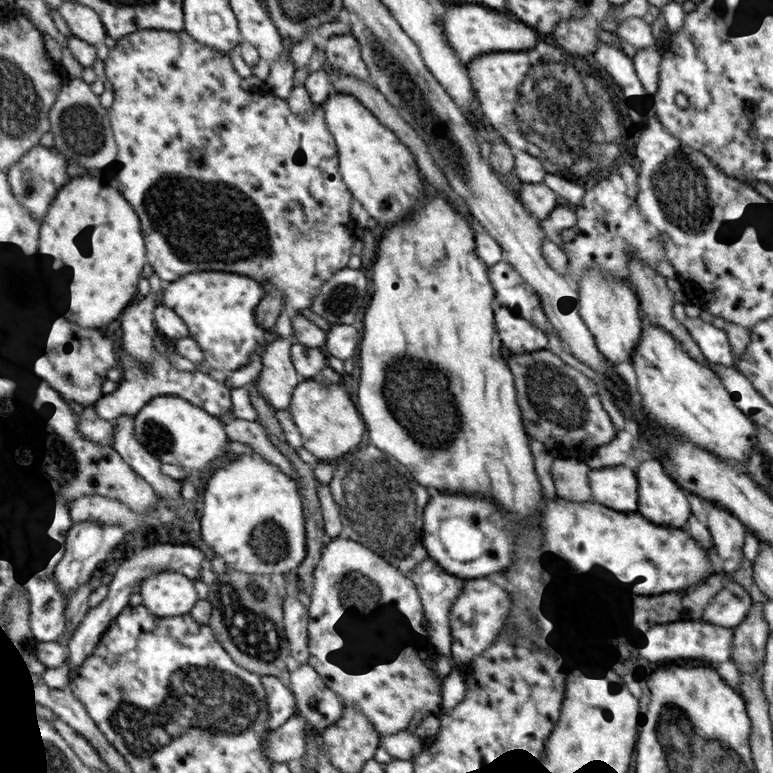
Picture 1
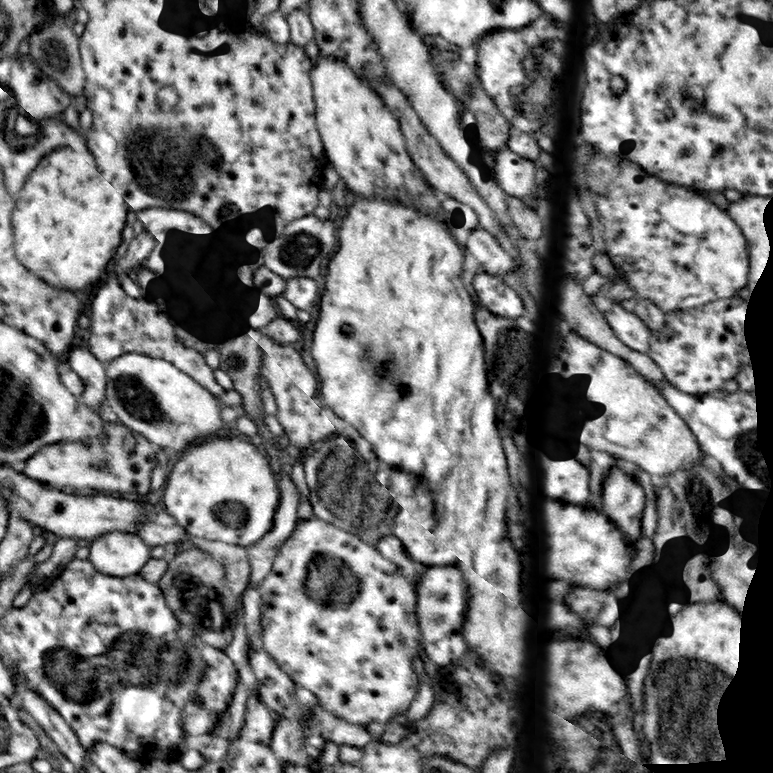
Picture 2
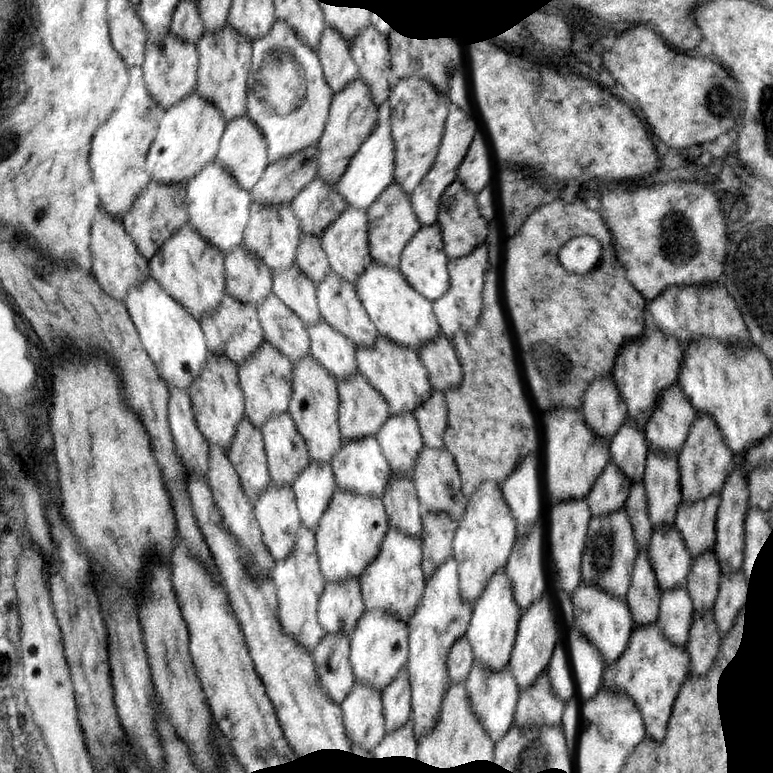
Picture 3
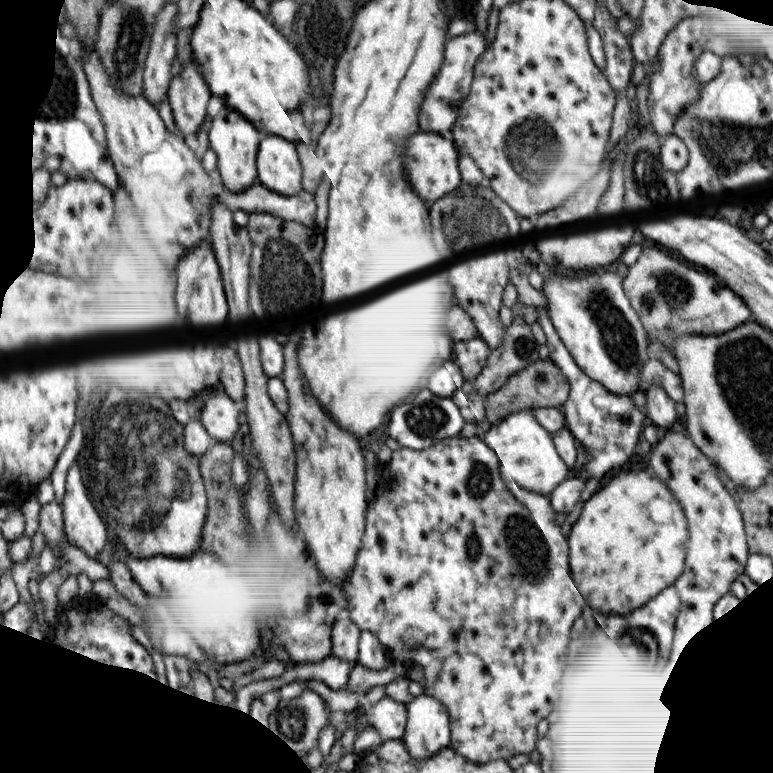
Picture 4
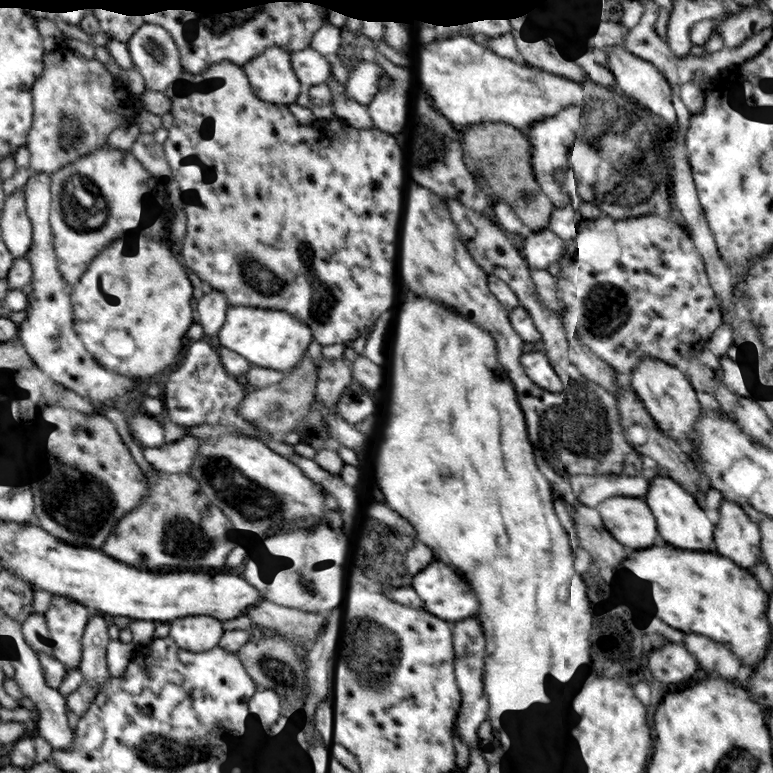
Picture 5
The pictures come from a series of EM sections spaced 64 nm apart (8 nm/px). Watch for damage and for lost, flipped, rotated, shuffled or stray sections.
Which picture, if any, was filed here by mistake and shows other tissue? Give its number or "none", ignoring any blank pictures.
3

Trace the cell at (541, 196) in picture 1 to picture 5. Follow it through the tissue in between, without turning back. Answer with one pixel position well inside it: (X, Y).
(542, 248)

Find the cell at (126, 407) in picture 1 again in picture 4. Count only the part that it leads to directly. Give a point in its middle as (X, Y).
(609, 425)

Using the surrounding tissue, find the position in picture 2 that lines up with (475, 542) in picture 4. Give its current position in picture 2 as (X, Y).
(210, 158)

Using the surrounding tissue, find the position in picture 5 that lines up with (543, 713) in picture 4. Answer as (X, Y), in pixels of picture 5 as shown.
(170, 130)

